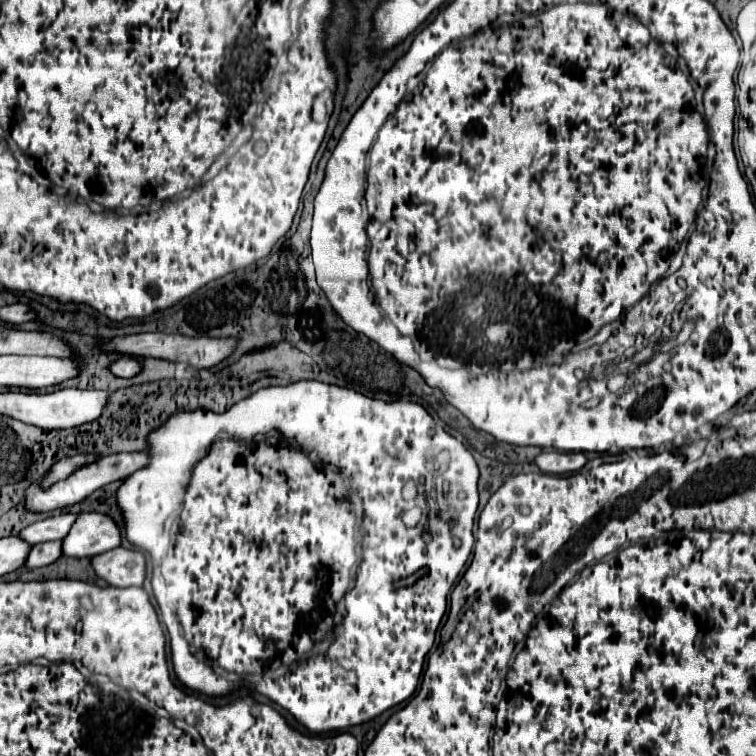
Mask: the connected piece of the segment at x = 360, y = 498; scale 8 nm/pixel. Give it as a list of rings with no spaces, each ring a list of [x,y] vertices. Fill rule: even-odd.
[[[299,380],[299,382],[293,382],[289,386],[267,386],[263,390],[257,390],[253,394],[249,394],[247,398],[239,400],[235,406],[231,406],[223,414],[203,410],[203,408],[197,408],[197,410],[191,410],[191,412],[171,414],[167,418],[167,422],[163,422],[161,426],[157,426],[149,432],[147,454],[149,454],[147,466],[133,472],[125,480],[121,480],[121,486],[117,488],[115,496],[117,496],[117,506],[119,506],[123,522],[125,522],[127,540],[135,548],[145,550],[145,552],[151,554],[155,570],[157,570],[163,554],[169,548],[169,536],[165,534],[165,520],[169,518],[169,514],[181,510],[181,502],[183,502],[181,518],[177,520],[177,524],[171,530],[171,536],[177,530],[177,536],[171,538],[173,540],[173,554],[165,558],[165,564],[161,564],[161,572],[163,572],[163,578],[167,582],[167,596],[173,602],[173,604],[169,602],[169,606],[165,606],[171,612],[171,620],[167,620],[165,626],[171,624],[175,618],[179,618],[179,624],[181,624],[181,630],[183,630],[181,638],[183,638],[185,646],[183,644],[181,646],[173,644],[173,670],[175,670],[177,680],[185,688],[189,688],[193,692],[199,692],[199,694],[205,694],[205,696],[211,696],[211,698],[227,696],[227,694],[231,694],[231,685],[223,675],[216,674],[213,666],[217,666],[225,672],[235,672],[239,676],[249,674],[246,675],[245,679],[248,679],[249,684],[252,684],[254,691],[266,696],[271,702],[279,704],[283,710],[287,710],[311,734],[325,734],[325,732],[331,732],[331,730],[345,730],[345,728],[369,722],[375,716],[383,714],[385,710],[401,704],[403,700],[407,700],[415,692],[415,688],[419,684],[419,674],[421,674],[423,664],[425,664],[425,656],[434,645],[437,626],[439,626],[439,622],[445,614],[445,598],[447,598],[451,586],[455,584],[461,568],[465,566],[467,558],[472,553],[473,542],[475,542],[473,522],[475,522],[479,506],[479,468],[475,458],[465,448],[465,444],[459,442],[457,438],[453,438],[451,434],[447,434],[419,402],[375,400],[375,398],[369,398],[369,396],[365,396],[365,394],[353,390],[353,388],[341,388],[341,386],[333,386],[333,384],[325,384],[325,382],[317,382],[317,380]],[[221,432],[225,432],[227,436],[235,436],[235,438],[217,438]],[[435,470],[439,470],[439,480],[435,484],[435,496],[427,496],[427,498],[433,498],[433,510],[437,510],[437,514],[433,514],[433,522],[429,522],[429,528],[427,528],[429,534],[431,534],[431,542],[421,542],[421,538],[415,540],[415,528],[405,526],[403,520],[401,520],[403,512],[407,508],[407,502],[403,500],[401,490],[403,490],[407,480],[418,482],[420,477],[423,478],[423,490],[431,490],[431,484],[433,484],[431,478],[437,474]],[[441,502],[443,502],[443,534],[441,534]],[[362,528],[365,528],[365,532],[367,532],[367,536],[363,540],[365,552],[363,552],[362,539],[358,531]],[[343,600],[345,600],[345,606],[347,606],[345,620],[341,622],[341,624],[345,624],[345,636],[339,632],[341,624],[335,628],[335,620],[333,620],[333,614],[331,614],[333,610],[337,610],[341,606]],[[331,630],[337,630],[337,632],[335,632],[335,640],[329,646],[329,650],[323,656],[305,660],[305,656],[313,650],[311,632],[317,632],[319,638],[325,638]],[[195,648],[201,652],[203,658],[197,654]]]

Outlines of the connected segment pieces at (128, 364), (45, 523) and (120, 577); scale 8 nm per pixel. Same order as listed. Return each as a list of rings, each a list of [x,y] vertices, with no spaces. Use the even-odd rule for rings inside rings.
[[[119,358],[119,360],[113,360],[109,370],[115,374],[115,376],[121,376],[121,378],[131,378],[135,376],[139,370],[141,370],[141,364],[133,358]]]
[[[75,514],[51,516],[51,518],[39,520],[31,526],[27,526],[25,530],[21,530],[19,538],[31,546],[35,546],[39,542],[47,542],[47,540],[61,540],[61,538],[65,538],[65,534],[69,532],[73,522],[75,522]]]
[[[113,548],[93,556],[91,566],[99,578],[115,588],[141,586],[145,578],[145,558],[135,550]]]

